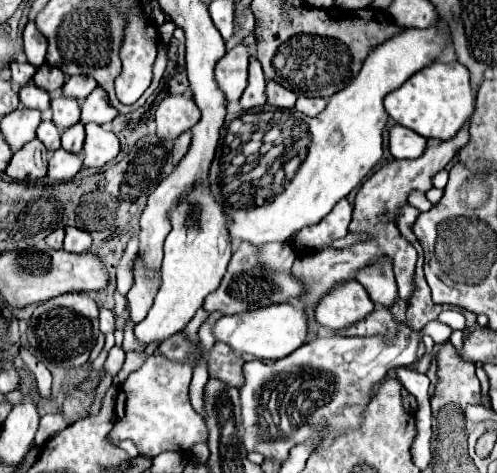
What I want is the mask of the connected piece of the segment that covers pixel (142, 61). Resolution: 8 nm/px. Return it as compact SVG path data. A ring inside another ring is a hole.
M132 17L130 21L132 25L126 27L126 41L120 49L124 69L116 77L116 95L124 105L136 103L150 87L158 43L158 33L152 21L144 23Z

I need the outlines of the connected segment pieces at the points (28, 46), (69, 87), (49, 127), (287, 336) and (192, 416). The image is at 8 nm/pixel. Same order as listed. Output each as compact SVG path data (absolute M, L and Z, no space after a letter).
M30 21L24 29L24 53L28 57L28 61L34 67L40 67L46 61L46 49L48 49L48 41L46 37L36 29L36 25Z
M74 75L74 77L68 77L66 79L66 83L62 87L62 93L66 93L68 97L74 97L78 101L84 101L92 93L92 89L96 85L98 83L90 75Z
M44 119L44 121L38 125L36 137L44 143L44 147L46 147L48 151L54 151L54 149L60 147L60 131L58 131L58 127L56 127L50 119Z
M282 303L270 305L266 309L254 309L246 313L220 317L212 331L216 339L228 343L232 349L238 349L240 353L250 353L258 359L282 359L306 343L308 317L304 307Z
M154 353L144 365L130 373L120 387L120 399L116 403L116 425L108 435L108 443L120 443L132 439L142 455L156 457L164 451L190 453L190 447L208 439L204 419L192 409L188 401L188 385L192 379L190 363L172 363L166 357Z

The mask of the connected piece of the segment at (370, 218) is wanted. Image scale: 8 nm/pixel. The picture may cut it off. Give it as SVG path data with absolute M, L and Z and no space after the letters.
M466 123L466 129L462 129L462 133L458 133L450 141L428 139L428 147L422 157L412 159L412 161L390 161L388 165L378 169L374 175L370 175L354 199L354 213L352 213L352 221L350 221L350 229L348 229L350 233L364 233L364 235L368 235L368 239L358 241L346 249L326 247L318 253L298 257L292 265L292 273L298 279L306 281L306 285L308 285L308 293L300 301L306 305L316 305L326 293L336 289L340 283L352 281L360 269L364 269L372 263L380 263L384 257L388 257L392 263L400 299L408 301L408 297L412 293L416 249L398 231L398 225L396 225L398 213L404 205L408 205L408 197L412 191L426 193L432 189L432 177L452 161L456 151L462 145L466 145L466 139L468 139L468 123Z

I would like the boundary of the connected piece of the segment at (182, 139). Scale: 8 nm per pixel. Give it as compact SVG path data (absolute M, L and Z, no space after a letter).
M184 131L184 133L174 141L174 149L172 149L174 163L178 163L178 161L186 155L186 151L188 151L190 143L192 143L192 133L190 133L190 131Z

